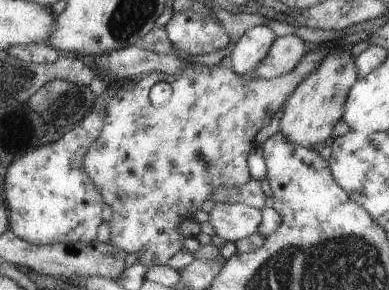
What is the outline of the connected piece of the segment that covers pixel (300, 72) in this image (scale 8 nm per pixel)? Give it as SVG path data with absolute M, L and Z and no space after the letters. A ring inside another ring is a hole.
M327 45L307 51L293 70L275 79L257 79L252 75L252 79L243 81L241 75L220 64L211 68L201 64L195 67L193 64L179 75L151 71L136 78L132 88L122 86L111 89L105 96L107 115L101 133L83 157L86 175L101 193L103 204L111 208L111 217L107 219L109 244L125 255L135 254L138 263L147 270L166 265L172 256L183 249L185 238L177 228L189 220L189 211L191 216L200 211L207 195L212 195L219 187L240 187L250 181L246 160L249 149L253 147L255 133L263 127L263 121L268 121L268 117L281 109L299 81L305 79L335 49L339 48ZM158 81L169 83L172 94L163 105L152 105L147 95L151 86Z

